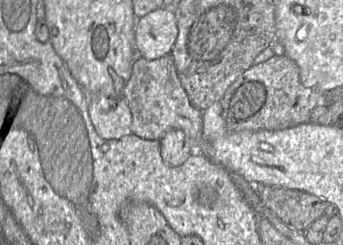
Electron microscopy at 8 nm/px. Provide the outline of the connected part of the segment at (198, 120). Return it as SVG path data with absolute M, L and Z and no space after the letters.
M172 54L148 60L139 56L132 67L132 74L122 96L131 111L133 134L147 140L160 140L168 131L183 130L200 152L203 111L194 107L179 79Z

